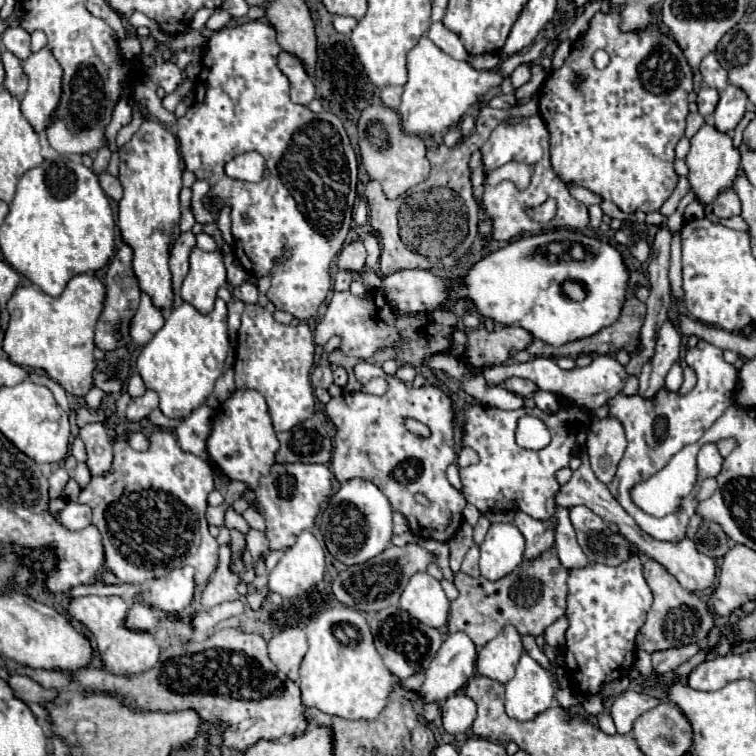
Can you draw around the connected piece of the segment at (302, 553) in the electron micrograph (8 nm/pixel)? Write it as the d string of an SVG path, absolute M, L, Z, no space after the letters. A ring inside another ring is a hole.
M304 530L296 544L278 560L270 572L268 588L284 598L306 595L324 578L324 550L316 536Z

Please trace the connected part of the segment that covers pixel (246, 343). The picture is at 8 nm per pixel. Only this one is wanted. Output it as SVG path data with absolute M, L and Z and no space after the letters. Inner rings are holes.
M246 304L242 314L242 326L238 330L238 356L234 362L236 388L258 390L270 410L270 418L276 432L294 428L294 424L314 414L316 396L310 384L310 372L314 366L314 338L306 322L296 326L280 324L260 304Z

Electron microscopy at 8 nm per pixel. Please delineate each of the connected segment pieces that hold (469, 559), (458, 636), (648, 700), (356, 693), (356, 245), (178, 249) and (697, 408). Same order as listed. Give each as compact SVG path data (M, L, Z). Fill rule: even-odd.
M472 544L470 546L470 550L466 552L466 556L464 556L464 562L462 562L462 572L466 572L468 576L480 576L480 572L478 572L478 546L476 544Z
M466 632L448 634L438 650L438 656L432 660L426 670L426 680L420 688L420 694L426 702L440 702L450 694L456 694L466 686L468 678L476 668L476 646L466 636Z
M627 690L619 695L614 700L612 708L610 708L610 714L614 718L614 724L616 724L618 734L628 734L632 730L634 720L642 712L646 712L646 710L658 706L658 704L660 704L658 698L648 696L643 692L637 693L636 691Z
M346 606L328 608L306 626L306 636L308 636L308 652L300 664L300 678L298 678L304 706L308 708L314 706L326 714L336 714L350 720L360 718L376 720L388 704L388 694L392 692L396 678L382 664L382 658L374 648L374 638L364 614Z
M360 240L358 242L350 242L338 254L338 268L340 270L350 270L350 272L360 272L364 268L364 260L366 260L364 244Z
M192 232L180 234L172 244L170 272L172 272L172 290L174 290L174 294L180 292L182 280L188 274L188 256L190 256L190 250L194 248L194 244L196 244L196 238L194 238Z
M700 340L694 348L690 348L686 352L686 362L688 362L688 366L692 366L696 370L696 376L698 376L694 390L688 394L670 392L668 388L662 388L652 398L642 398L640 394L626 396L626 394L618 392L614 398L608 400L608 416L622 422L622 426L626 430L626 438L628 438L628 448L618 464L616 478L612 480L608 490L646 534L650 534L654 540L662 540L662 542L678 542L686 536L686 526L698 506L696 496L700 490L700 482L704 478L716 476L716 474L702 474L696 484L696 490L686 500L682 500L682 508L678 508L678 512L664 516L664 518L654 518L654 516L642 514L642 510L630 500L630 488L638 480L652 476L658 468L666 466L666 462L676 452L680 452L686 444L698 442L702 438L702 434L722 416L726 406L734 404L734 394L736 394L736 384L738 384L738 370L732 364L724 362L720 348L712 346L706 340Z

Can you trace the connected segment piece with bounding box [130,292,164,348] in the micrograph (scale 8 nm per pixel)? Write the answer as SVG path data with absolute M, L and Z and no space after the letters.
M142 292L140 308L138 308L138 312L132 320L132 326L130 326L132 346L142 348L144 344L148 344L152 340L152 336L162 328L162 324L164 324L162 310L154 306L152 298L146 292Z

